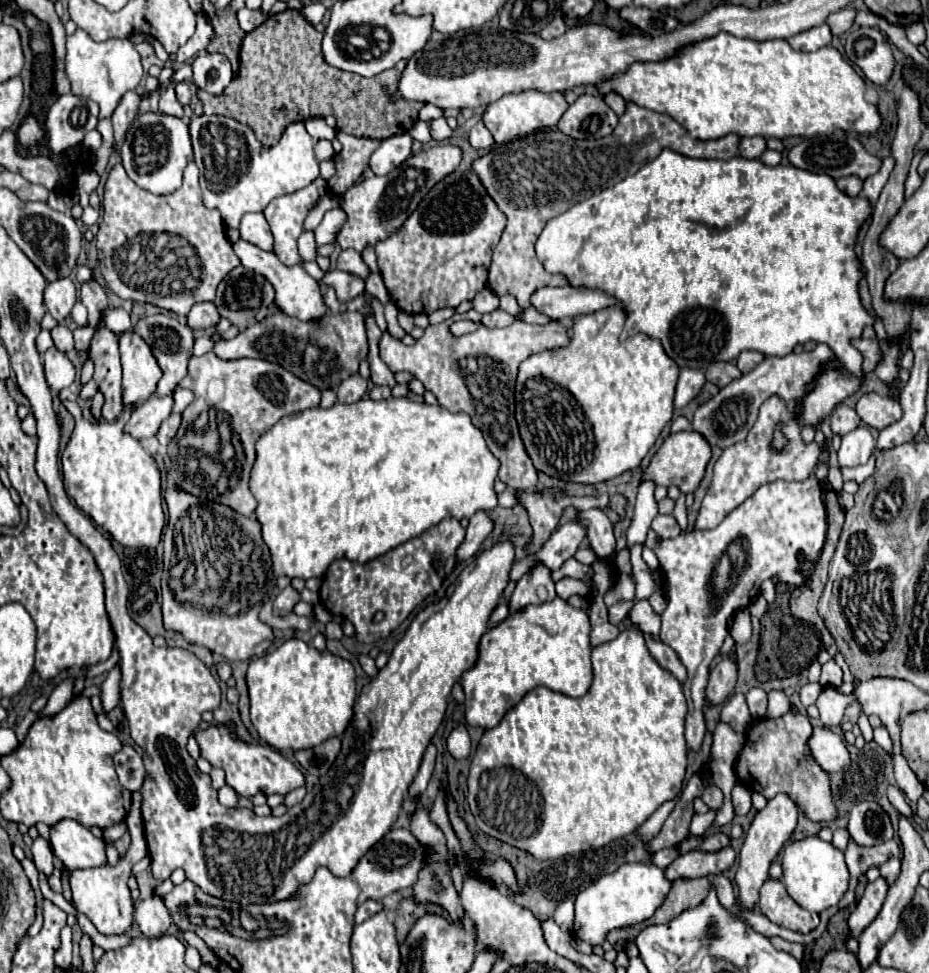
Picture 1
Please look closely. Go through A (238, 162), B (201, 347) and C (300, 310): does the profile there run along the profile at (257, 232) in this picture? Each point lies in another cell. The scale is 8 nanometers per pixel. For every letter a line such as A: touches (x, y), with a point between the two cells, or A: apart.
A: touches (245, 213)
B: apart
C: touches (257, 245)

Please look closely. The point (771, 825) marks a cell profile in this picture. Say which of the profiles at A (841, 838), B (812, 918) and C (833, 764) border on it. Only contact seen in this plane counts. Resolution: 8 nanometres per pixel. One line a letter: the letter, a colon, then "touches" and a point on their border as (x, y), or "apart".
A: apart
B: touches (759, 890)
C: apart

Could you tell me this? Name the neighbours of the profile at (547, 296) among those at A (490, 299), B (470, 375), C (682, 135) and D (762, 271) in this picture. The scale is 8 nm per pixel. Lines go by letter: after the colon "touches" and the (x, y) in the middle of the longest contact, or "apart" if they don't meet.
A: apart
B: touches (556, 321)
C: touches (541, 287)
D: touches (594, 288)

